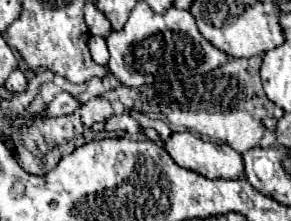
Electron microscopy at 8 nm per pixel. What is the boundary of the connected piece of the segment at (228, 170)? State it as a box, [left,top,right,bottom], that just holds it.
[164,131,244,179]

